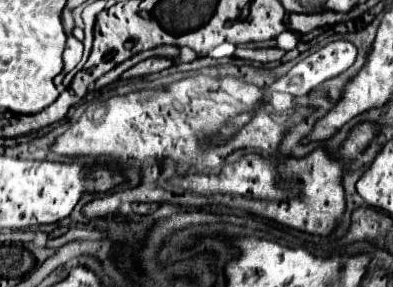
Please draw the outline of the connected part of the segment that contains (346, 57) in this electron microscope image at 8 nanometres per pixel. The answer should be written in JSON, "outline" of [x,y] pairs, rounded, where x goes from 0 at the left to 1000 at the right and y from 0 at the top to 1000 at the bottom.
{"outline":[[[852,139],[796,181],[761,223],[751,223],[725,265],[715,265],[700,293],[674,307],[674,348],[684,348],[690,321],[735,321],[746,334],[776,334],[817,286],[863,265],[888,230],[898,230],[908,202],[908,167],[888,139]]]}

